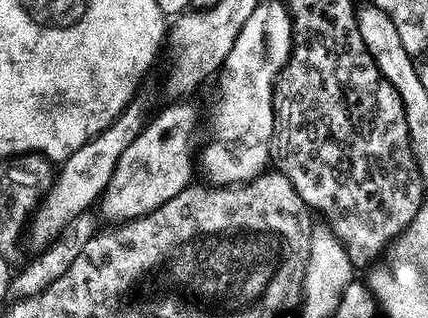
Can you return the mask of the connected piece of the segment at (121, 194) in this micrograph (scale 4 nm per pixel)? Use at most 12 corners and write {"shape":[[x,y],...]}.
{"shape":[[195,109],[144,124],[97,202],[107,223],[157,211],[191,181]]}

